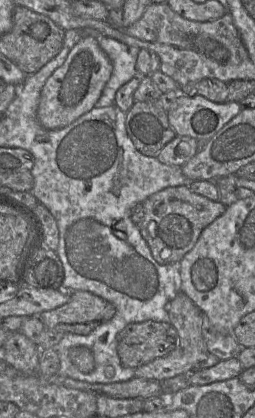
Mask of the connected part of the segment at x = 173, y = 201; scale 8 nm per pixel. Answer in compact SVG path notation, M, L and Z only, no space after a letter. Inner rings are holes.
M186 185L165 188L149 196L143 205L145 215L139 225L140 233L148 244L154 260L160 265L179 264L195 246L202 231L227 209L220 201L212 201L196 194ZM151 221L157 224L154 237L148 232Z

